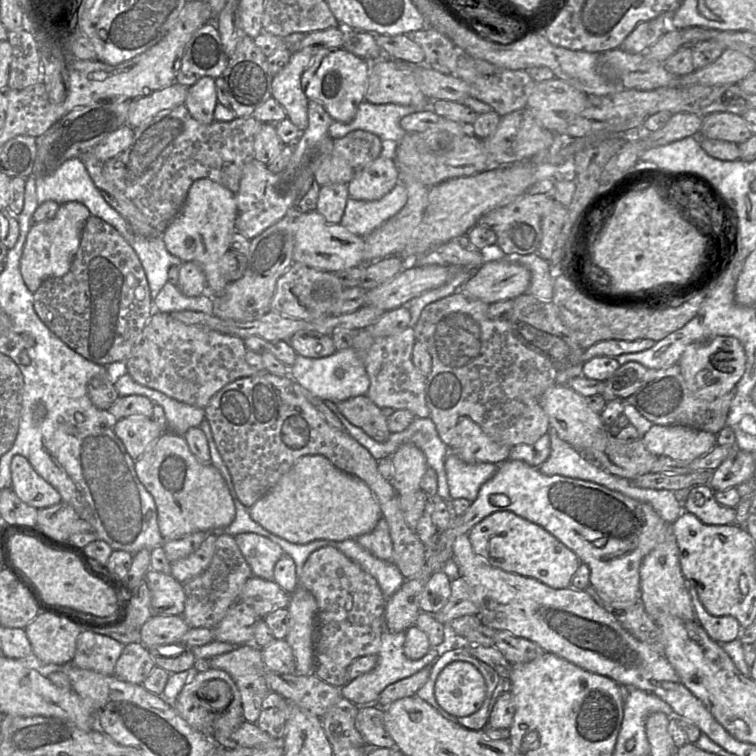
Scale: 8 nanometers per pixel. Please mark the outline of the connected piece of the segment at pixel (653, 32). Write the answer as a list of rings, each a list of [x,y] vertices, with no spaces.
[[[676,10],[665,12],[658,17],[640,23],[622,42],[619,48],[630,53],[644,53],[655,44],[671,27]]]

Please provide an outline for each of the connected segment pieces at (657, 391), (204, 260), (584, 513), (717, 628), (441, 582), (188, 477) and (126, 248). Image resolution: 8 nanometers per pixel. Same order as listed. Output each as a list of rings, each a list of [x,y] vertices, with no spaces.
[[[638,362],[621,365],[604,381],[601,395],[608,401],[618,400],[633,405],[637,411],[655,425],[682,425],[718,434],[725,426],[735,389],[712,401],[695,397],[687,388],[678,363],[663,369],[649,369]]]
[[[208,178],[195,180],[189,188],[179,214],[162,234],[167,250],[184,262],[195,262],[202,268],[208,294],[221,295],[228,282],[223,275],[223,256],[230,249],[233,228],[236,226],[236,194]]]
[[[507,459],[497,465],[495,474],[479,489],[478,495],[461,515],[453,516],[449,526],[436,535],[436,545],[452,544],[455,538],[468,534],[469,530],[483,518],[496,511],[511,511],[533,522],[565,546],[590,570],[590,584],[608,601],[636,602],[641,600],[639,569],[644,557],[663,540],[666,523],[648,503],[644,503],[600,484],[561,475],[544,475],[527,463]]]
[[[687,583],[687,587],[695,611],[696,620],[706,631],[708,636],[719,644],[738,639],[742,631],[739,622],[732,616],[711,615],[701,603],[696,589],[689,583]]]
[[[441,569],[427,579],[419,598],[420,611],[436,614],[447,603],[451,594],[451,578]]]
[[[164,431],[141,457],[135,460],[135,471],[143,486],[153,496],[157,508],[159,531],[164,540],[229,526],[235,518],[235,506],[220,471],[212,464],[204,464],[190,451],[182,435]]]
[[[90,215],[69,270],[60,277],[43,280],[33,293],[33,308],[40,320],[71,350],[98,365],[126,362],[154,313],[154,301],[144,268],[129,243],[116,228]]]

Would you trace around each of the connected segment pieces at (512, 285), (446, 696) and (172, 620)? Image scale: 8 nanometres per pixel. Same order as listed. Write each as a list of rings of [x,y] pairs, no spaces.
[[[505,258],[481,264],[459,290],[472,298],[492,304],[515,299],[526,293],[530,283],[530,270]]]
[[[453,661],[439,673],[434,695],[447,713],[469,716],[478,711],[486,696],[486,683],[481,672],[466,661]]]
[[[153,615],[148,621],[146,621],[143,626],[140,629],[140,642],[146,646],[146,647],[151,647],[151,646],[161,646],[163,644],[175,644],[175,643],[181,643],[183,636],[185,633],[189,630],[189,628],[198,628],[198,627],[189,627],[188,624],[185,622],[182,616],[180,615]]]

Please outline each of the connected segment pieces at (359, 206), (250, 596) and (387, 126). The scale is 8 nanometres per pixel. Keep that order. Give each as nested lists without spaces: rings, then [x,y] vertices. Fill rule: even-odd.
[[[397,183],[384,197],[375,201],[348,198],[340,224],[364,237],[397,214],[407,202],[407,190]]]
[[[256,576],[246,581],[239,594],[239,601],[251,606],[259,618],[264,618],[276,609],[287,608],[289,598],[290,594],[273,580],[265,580]]]
[[[362,101],[357,109],[357,113],[353,120],[349,123],[343,123],[339,121],[333,121],[333,123],[329,127],[329,135],[333,139],[344,137],[351,131],[355,130],[364,130],[370,133],[377,135],[381,141],[400,141],[407,132],[400,126],[400,121],[403,117],[418,112],[423,111],[426,108],[430,108],[427,106],[404,106],[393,103],[386,104],[372,104],[367,101]]]

